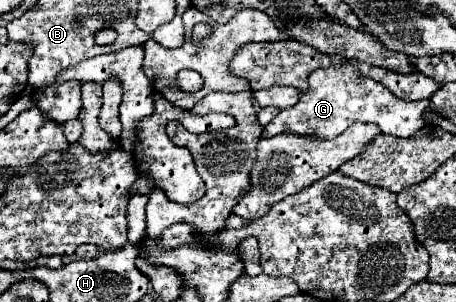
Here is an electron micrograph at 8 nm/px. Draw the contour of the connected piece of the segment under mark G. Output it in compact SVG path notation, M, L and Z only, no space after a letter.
M332 63L328 69L316 69L310 77L310 89L300 97L300 101L280 111L262 131L262 137L274 137L288 129L296 129L298 135L330 139L344 133L354 121L376 123L382 133L394 133L394 137L412 137L418 129L428 125L426 111L432 109L430 101L402 101L394 97L386 87L372 81L370 77L362 77L362 73L354 65Z

